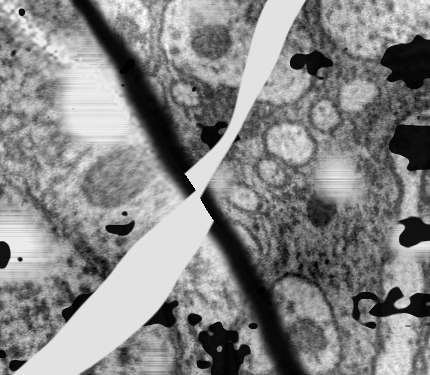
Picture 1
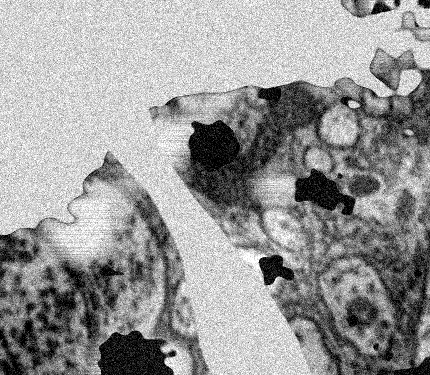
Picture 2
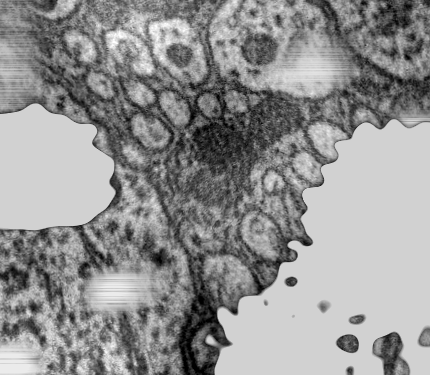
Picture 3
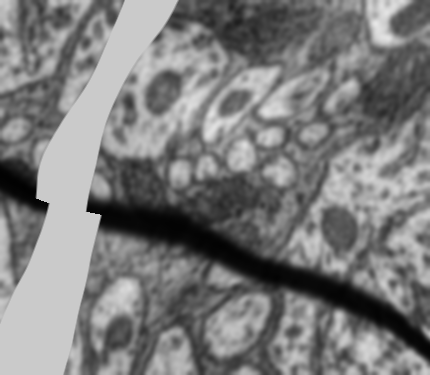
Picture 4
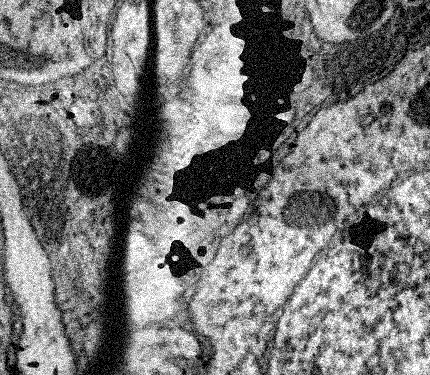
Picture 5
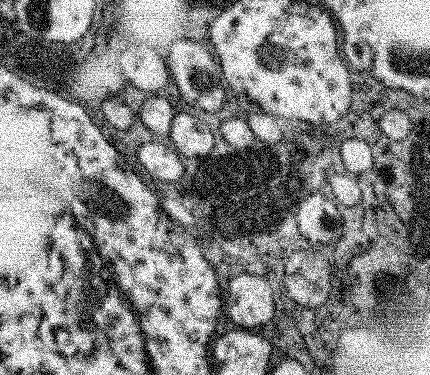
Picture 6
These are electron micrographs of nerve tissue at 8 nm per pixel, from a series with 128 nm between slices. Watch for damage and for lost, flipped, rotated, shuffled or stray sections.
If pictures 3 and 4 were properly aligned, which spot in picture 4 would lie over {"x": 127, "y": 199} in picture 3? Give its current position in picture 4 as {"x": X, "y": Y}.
{"x": 318, "y": 231}

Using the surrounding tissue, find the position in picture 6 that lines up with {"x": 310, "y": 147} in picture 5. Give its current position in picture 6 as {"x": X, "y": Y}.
{"x": 79, "y": 132}

